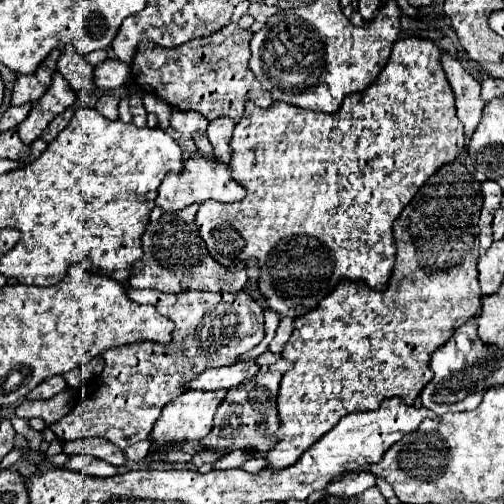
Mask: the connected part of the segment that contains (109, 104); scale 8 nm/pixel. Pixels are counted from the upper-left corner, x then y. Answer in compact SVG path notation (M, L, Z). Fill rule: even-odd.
M101 96L97 100L97 110L107 118L107 120L117 120L117 106L119 106L119 98L115 96Z

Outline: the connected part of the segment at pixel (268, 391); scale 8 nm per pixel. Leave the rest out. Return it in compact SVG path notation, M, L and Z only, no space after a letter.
M259 372L255 378L249 378L243 382L243 386L231 388L227 392L227 398L223 400L223 406L215 414L215 426L209 436L205 436L199 442L173 442L173 444L155 444L151 442L149 454L157 456L157 460L165 462L191 462L193 456L201 450L211 450L217 454L229 454L233 450L253 450L259 454L267 454L277 442L277 430L279 430L279 412L277 412L277 394L279 394L279 382L283 374L279 372Z

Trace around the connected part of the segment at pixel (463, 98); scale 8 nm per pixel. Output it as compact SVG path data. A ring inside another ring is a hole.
M443 52L443 70L455 94L457 116L465 126L465 134L471 136L481 120L481 110L485 106L481 98L481 86L449 52Z

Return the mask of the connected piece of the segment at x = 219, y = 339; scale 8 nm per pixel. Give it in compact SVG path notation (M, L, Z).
M125 288L133 302L151 304L159 314L173 320L173 340L169 344L141 342L139 346L119 346L107 350L105 370L97 378L91 396L83 398L63 420L51 426L61 440L103 438L125 450L139 440L147 440L163 406L185 392L185 384L195 380L203 370L233 366L239 356L257 346L263 336L263 308L247 292L179 292L165 294L159 290Z

